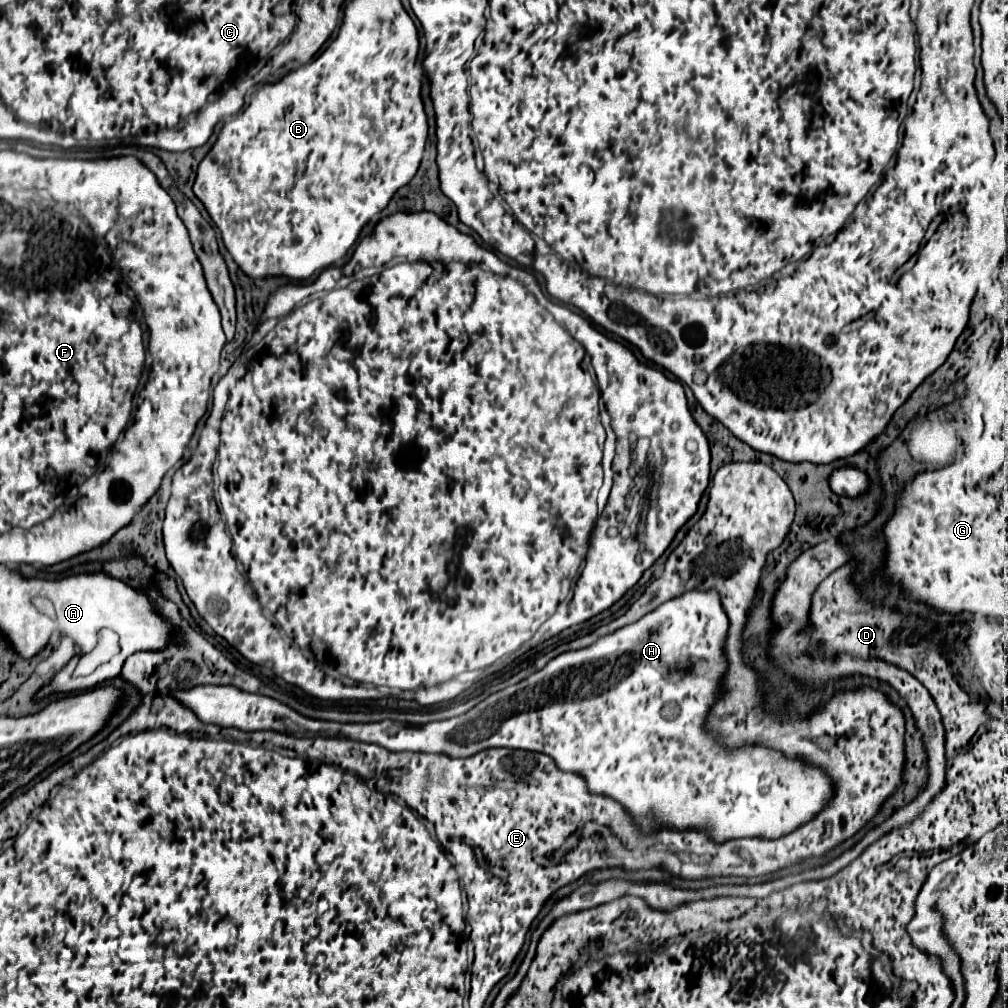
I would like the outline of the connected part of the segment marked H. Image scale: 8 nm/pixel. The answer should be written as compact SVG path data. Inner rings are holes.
M692 590L664 602L638 622L600 638L600 642L594 642L588 648L556 656L526 680L490 694L470 712L422 726L404 726L394 720L366 724L314 720L298 714L274 698L242 692L234 686L196 686L192 690L172 692L172 696L192 708L204 722L240 728L246 732L274 730L296 738L348 738L378 744L390 752L430 752L446 754L450 758L466 758L484 748L520 748L542 752L552 756L560 770L580 772L586 778L590 792L606 794L618 800L636 816L644 830L654 826L678 830L686 830L688 826L706 826L716 842L740 836L778 838L808 822L824 808L832 796L832 782L822 770L798 760L788 760L784 754L762 746L746 746L740 750L720 748L714 744L712 736L704 732L704 716L716 701L716 684L726 670L726 660L722 656L726 630L728 618L720 606L718 594L714 590ZM286 720L292 722L292 728L286 726ZM648 814L654 814L652 824L646 820Z

